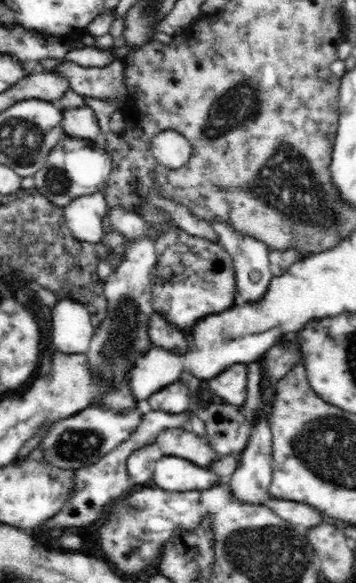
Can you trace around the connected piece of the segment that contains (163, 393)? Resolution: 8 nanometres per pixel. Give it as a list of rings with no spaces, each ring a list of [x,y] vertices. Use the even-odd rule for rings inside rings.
[[[179,380],[152,394],[147,399],[145,407],[169,414],[179,414],[188,409],[190,402],[189,389]]]

